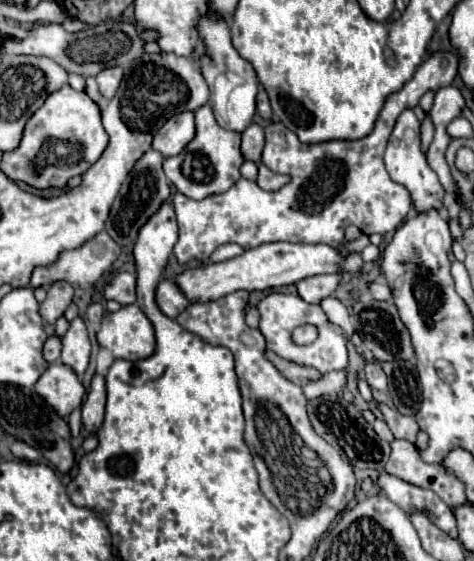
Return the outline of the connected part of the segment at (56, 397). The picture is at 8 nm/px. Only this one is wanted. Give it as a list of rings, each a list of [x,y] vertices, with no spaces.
[[[62,363],[50,365],[36,381],[34,389],[60,417],[68,417],[84,399],[84,387],[76,373]]]

